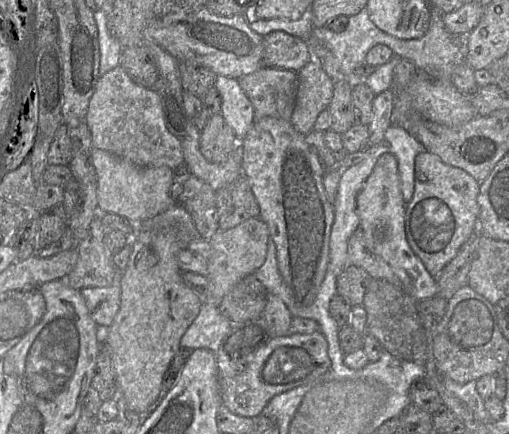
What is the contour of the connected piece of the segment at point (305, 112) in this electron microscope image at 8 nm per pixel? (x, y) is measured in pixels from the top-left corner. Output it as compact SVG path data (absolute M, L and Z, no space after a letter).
M315 60L297 74L296 102L290 123L298 133L306 136L314 130L318 115L328 109L333 98L334 81Z

